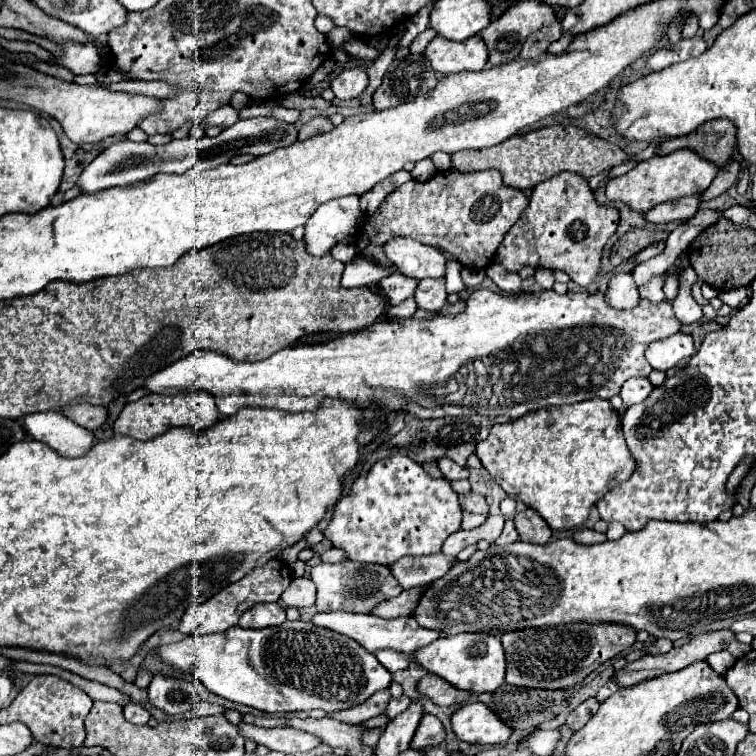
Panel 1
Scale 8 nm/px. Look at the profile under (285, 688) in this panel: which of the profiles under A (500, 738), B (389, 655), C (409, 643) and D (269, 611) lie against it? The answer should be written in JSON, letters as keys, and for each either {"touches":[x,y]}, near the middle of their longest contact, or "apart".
{"A":"apart","B":{"touches":[382,664]},"C":{"touches":[344,635]},"D":{"touches":[261,628]}}

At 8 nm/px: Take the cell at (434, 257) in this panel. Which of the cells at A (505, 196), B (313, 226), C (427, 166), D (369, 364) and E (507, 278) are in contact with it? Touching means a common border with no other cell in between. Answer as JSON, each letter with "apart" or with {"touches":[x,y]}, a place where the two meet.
{"A":{"touches":[404,237]},"B":"apart","C":"apart","D":"apart","E":"apart"}

